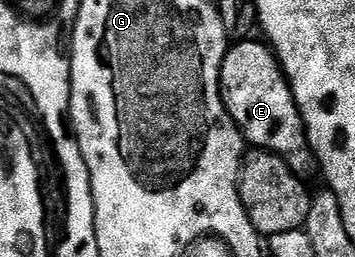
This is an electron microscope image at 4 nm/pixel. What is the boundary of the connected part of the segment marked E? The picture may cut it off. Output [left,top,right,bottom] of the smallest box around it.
[221,38,319,178]

